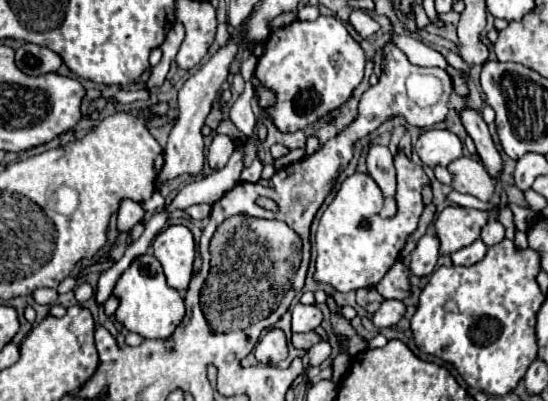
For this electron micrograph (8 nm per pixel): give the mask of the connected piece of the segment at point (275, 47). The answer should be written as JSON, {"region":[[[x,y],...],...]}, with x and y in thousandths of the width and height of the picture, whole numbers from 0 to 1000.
{"region":[[[582,40],[571,55],[538,50],[520,70],[495,75],[480,135],[469,150],[465,195],[473,200],[476,214],[491,219],[502,234],[502,259],[487,269],[495,304],[505,314],[509,329],[538,329],[538,324],[557,324],[560,314],[600,289],[611,269],[630,259],[641,244],[644,224],[659,209],[666,160],[670,160],[666,125],[651,100],[644,100],[644,90],[633,80],[626,55],[608,40]]]}

